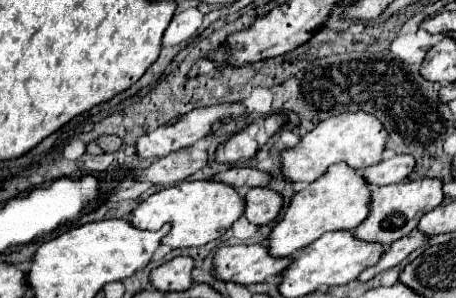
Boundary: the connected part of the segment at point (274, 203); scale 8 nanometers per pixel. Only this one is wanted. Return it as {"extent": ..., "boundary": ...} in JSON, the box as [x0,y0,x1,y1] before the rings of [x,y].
{"extent":[243,188,283,226],"boundary":[[[251,188],[243,196],[243,200],[245,200],[245,218],[255,226],[273,222],[283,206],[281,194],[269,188]]]}

